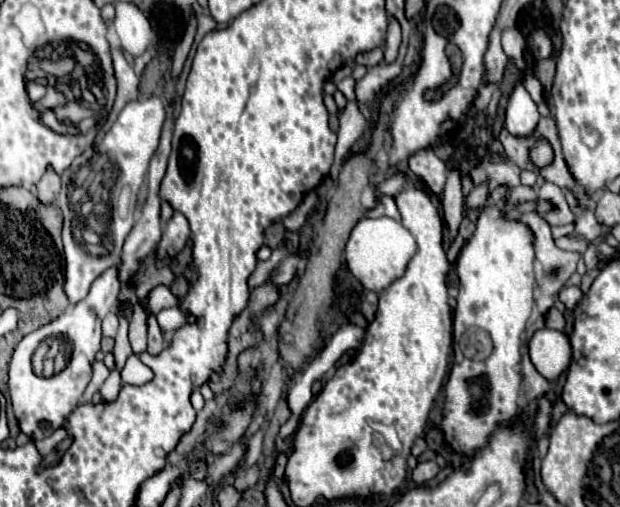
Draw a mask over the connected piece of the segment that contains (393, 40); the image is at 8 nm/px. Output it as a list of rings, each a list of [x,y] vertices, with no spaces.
[[[395,19],[389,21],[389,29],[387,29],[387,41],[385,41],[385,65],[391,65],[397,59],[397,51],[401,45],[401,29],[399,23]]]

